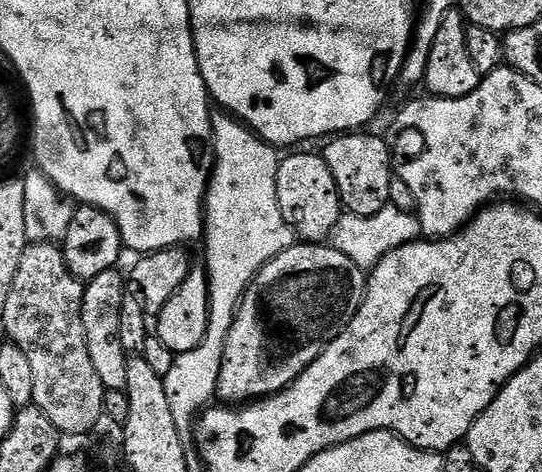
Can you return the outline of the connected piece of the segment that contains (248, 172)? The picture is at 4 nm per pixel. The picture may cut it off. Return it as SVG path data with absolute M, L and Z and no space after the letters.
M226 111L212 112L211 136L215 146L215 168L211 170L205 202L209 327L203 342L193 351L178 354L169 374L163 377L169 411L173 411L177 431L185 439L196 432L201 410L210 406L216 396L223 348L244 293L265 263L297 241L295 230L285 215L281 215L275 194L275 172L279 170L280 150L262 141L254 129Z

